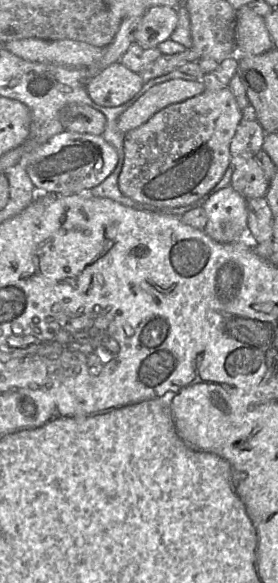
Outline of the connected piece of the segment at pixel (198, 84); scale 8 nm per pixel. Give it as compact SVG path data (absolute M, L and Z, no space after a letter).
M172 79L152 86L117 119L118 129L126 134L148 121L168 105L183 102L205 90L202 81Z

